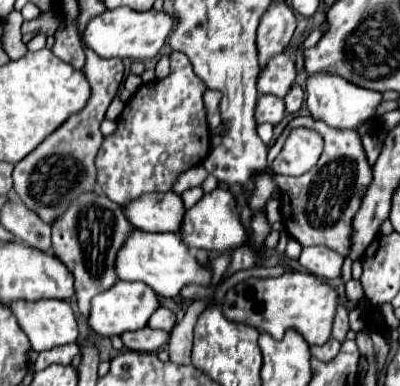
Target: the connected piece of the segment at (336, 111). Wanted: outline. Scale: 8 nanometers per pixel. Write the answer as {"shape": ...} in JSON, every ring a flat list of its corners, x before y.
{"shape":[[313,72,307,74,307,110,315,120,323,120,331,128,357,128,365,120,375,118,375,106,381,102,379,92,371,92,369,88,359,88,357,84,347,84,335,72]]}

